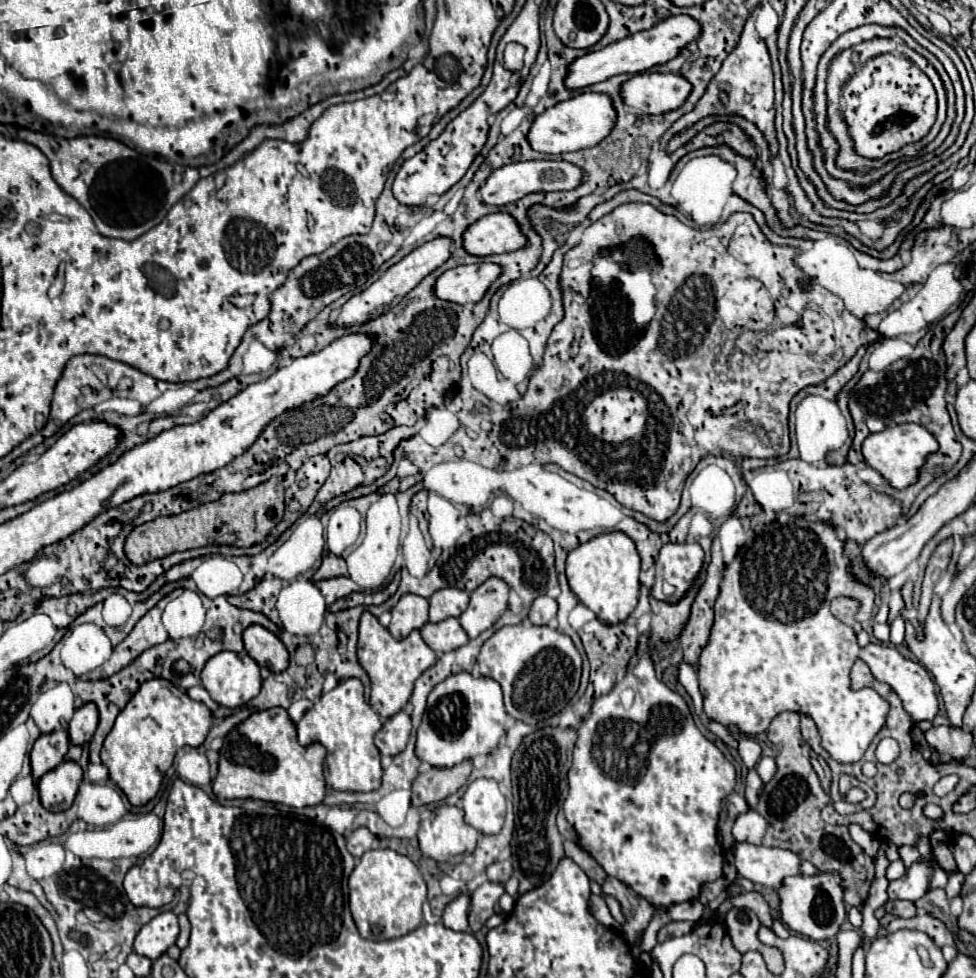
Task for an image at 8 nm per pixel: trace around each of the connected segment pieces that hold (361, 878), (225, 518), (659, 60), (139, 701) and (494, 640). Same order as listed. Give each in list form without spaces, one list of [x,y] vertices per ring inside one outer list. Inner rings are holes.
[[[374,849],[360,857],[350,879],[348,905],[354,923],[364,939],[382,941],[402,937],[422,923],[422,903],[426,901],[426,881],[418,867],[392,849]]]
[[[272,477],[248,491],[224,493],[218,501],[210,501],[178,515],[156,517],[154,521],[136,525],[126,537],[124,551],[132,563],[142,565],[166,557],[174,551],[186,551],[194,547],[206,547],[206,545],[250,547],[254,543],[264,541],[282,517],[284,517],[284,487],[276,477]],[[230,531],[234,535],[232,543],[230,543]]]
[[[676,15],[676,17],[668,17],[664,21],[660,21],[658,25],[654,25],[652,29],[648,31],[640,31],[640,33],[634,33],[632,37],[626,37],[626,39],[620,39],[616,43],[610,43],[606,45],[604,49],[598,49],[598,51],[590,51],[578,59],[574,59],[570,65],[568,65],[568,73],[566,73],[566,79],[564,79],[564,87],[566,89],[584,89],[592,83],[600,83],[608,77],[614,77],[614,75],[620,75],[620,73],[630,73],[630,75],[636,75],[636,73],[642,73],[654,65],[662,65],[666,61],[670,61],[672,57],[676,57],[676,53],[686,47],[688,43],[696,41],[700,33],[700,25],[696,19],[688,17],[688,15]]]
[[[150,679],[140,685],[122,713],[116,717],[112,731],[100,753],[110,771],[110,779],[120,785],[132,805],[148,803],[160,789],[164,773],[170,769],[180,747],[200,747],[212,727],[210,709],[188,697],[172,681]]]
[[[506,625],[500,627],[484,645],[478,657],[484,677],[492,677],[504,691],[508,715],[528,725],[550,719],[574,697],[580,683],[582,657],[572,639],[546,625]]]

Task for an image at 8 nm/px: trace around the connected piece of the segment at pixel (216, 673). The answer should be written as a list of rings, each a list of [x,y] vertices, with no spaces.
[[[220,651],[218,655],[210,657],[202,669],[202,685],[210,693],[210,697],[228,709],[236,709],[246,705],[250,699],[254,699],[260,693],[262,677],[258,663],[248,653],[234,653],[234,651]]]

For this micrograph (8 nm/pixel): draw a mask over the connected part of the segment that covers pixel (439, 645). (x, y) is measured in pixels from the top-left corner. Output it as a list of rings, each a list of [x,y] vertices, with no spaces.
[[[448,617],[440,623],[426,623],[422,629],[422,639],[426,641],[426,645],[430,649],[434,649],[436,653],[446,653],[452,649],[458,649],[460,645],[468,643],[468,635],[462,629],[460,621],[454,617]]]

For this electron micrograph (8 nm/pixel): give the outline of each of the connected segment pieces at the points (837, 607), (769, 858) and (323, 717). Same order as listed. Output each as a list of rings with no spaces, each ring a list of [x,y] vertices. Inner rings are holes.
[[[836,597],[832,603],[830,603],[830,609],[832,609],[832,615],[836,619],[840,619],[842,623],[850,625],[856,633],[862,631],[862,625],[856,621],[856,613],[860,609],[860,601],[852,599],[852,597]]]
[[[736,843],[734,865],[738,875],[770,889],[776,889],[784,877],[800,873],[800,857],[796,853],[752,843]]]
[[[342,679],[332,691],[322,693],[320,699],[304,713],[298,727],[300,745],[322,743],[328,751],[324,777],[338,791],[374,791],[380,787],[382,767],[380,751],[374,745],[374,735],[380,731],[382,723],[378,713],[366,705],[364,687],[360,679]]]

